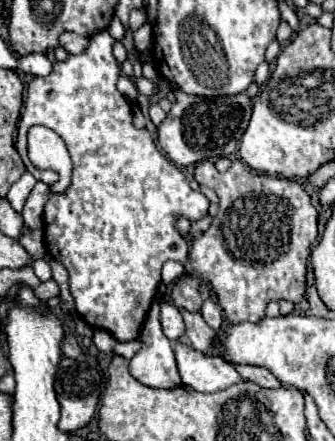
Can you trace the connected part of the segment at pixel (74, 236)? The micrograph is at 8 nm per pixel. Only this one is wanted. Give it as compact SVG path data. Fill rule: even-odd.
M100 30L90 38L90 46L80 56L70 56L66 62L56 62L48 76L38 76L28 84L24 112L18 124L16 150L24 154L26 134L34 124L54 130L66 144L72 158L72 182L64 194L54 194L44 206L44 244L52 258L60 260L70 274L70 292L76 300L76 310L92 328L102 328L114 334L116 340L128 342L138 336L146 310L156 296L164 262L186 262L188 244L176 232L176 214L188 220L198 220L208 214L208 198L194 192L186 176L164 158L154 146L146 128L136 130L132 124L130 102L118 92L116 80L120 66L112 54L114 38L108 30Z

